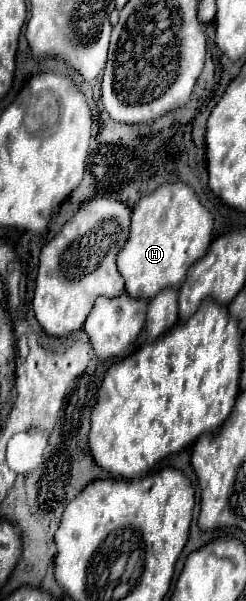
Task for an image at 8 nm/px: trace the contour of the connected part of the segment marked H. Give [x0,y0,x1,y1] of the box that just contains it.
[117,181,213,299]

